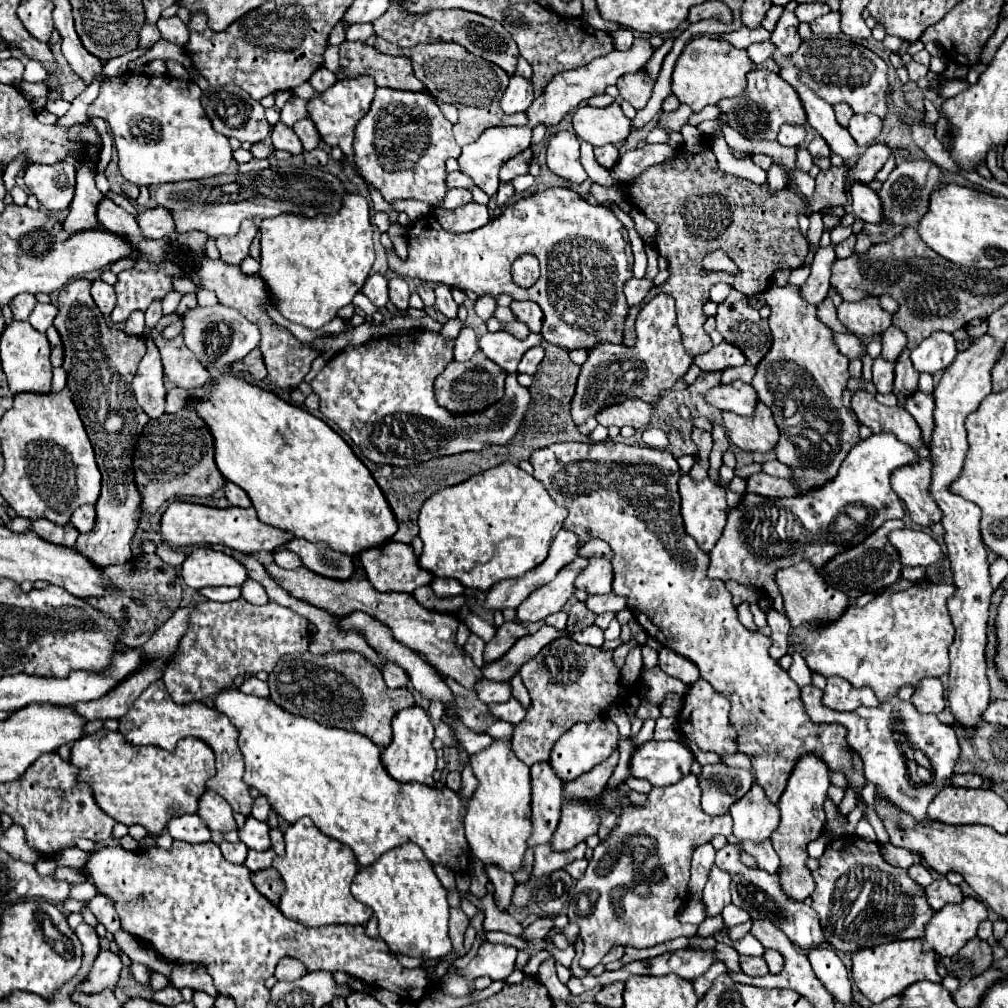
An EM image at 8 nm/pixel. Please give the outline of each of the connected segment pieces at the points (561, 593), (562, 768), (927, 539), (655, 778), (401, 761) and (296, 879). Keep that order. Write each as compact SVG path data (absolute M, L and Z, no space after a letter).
M579 557L571 561L567 567L563 567L563 571L559 571L559 575L551 583L535 589L523 601L523 605L519 605L517 619L519 621L541 621L547 615L561 611L563 605L575 593L575 579L587 565L589 565L589 559Z
M603 717L599 721L591 721L591 723L575 723L553 745L553 751L551 751L551 757L549 757L549 765L551 765L551 769L557 773L557 777L563 783L575 781L583 773L587 773L595 765L599 765L603 759L607 759L607 755L611 755L613 747L617 747L617 739L619 739L619 731L617 731L615 723L611 723L611 719L607 719L607 717Z
M913 529L893 531L891 545L897 547L901 563L907 567L939 565L945 559L939 543L925 531L913 531Z
M649 741L649 743L641 745L633 753L633 759L631 759L631 775L633 777L647 779L655 787L675 785L677 781L681 781L685 775L691 773L691 765L695 761L697 759L695 759L693 751L687 745L683 745L681 741Z
M421 707L399 711L399 715L395 715L395 721L393 721L393 741L381 753L383 765L387 767L389 775L393 775L393 779L403 783L419 781L419 783L433 785L433 771L435 771L437 757L431 741L433 741L433 723Z
M301 817L297 823L289 825L285 831L285 857L277 857L273 867L281 873L285 881L285 893L281 895L279 909L291 919L307 923L307 927L321 925L365 925L373 911L359 903L351 893L351 883L359 873L359 863L353 851L323 835L309 817Z

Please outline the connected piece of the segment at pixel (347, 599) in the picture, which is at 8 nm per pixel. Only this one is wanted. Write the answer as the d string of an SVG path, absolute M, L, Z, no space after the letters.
M271 563L265 569L293 597L303 599L327 613L349 615L351 611L365 611L371 617L379 617L383 623L387 623L387 627L391 627L395 639L399 639L401 643L407 643L407 647L411 647L413 651L419 651L429 663L435 663L435 667L439 667L443 675L455 679L465 689L473 689L473 685L479 679L483 679L481 669L475 667L471 657L465 651L457 649L455 645L459 619L449 613L437 613L421 607L411 593L381 593L381 591L375 591L375 587L371 587L367 579L345 579L345 581L329 579L313 573L307 567L287 571L287 569L281 569L277 563Z

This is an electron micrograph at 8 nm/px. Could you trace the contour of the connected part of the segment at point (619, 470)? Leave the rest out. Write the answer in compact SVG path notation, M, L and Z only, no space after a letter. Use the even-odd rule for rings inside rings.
M605 441L605 443L555 443L555 445L547 445L547 447L541 447L539 451L535 451L531 457L529 457L531 465L533 465L533 477L539 479L545 489L549 491L551 499L557 503L557 505L563 505L567 511L569 511L569 517L565 519L565 529L573 531L581 543L589 541L589 539L603 539L611 545L615 557L613 557L613 571L615 571L615 579L613 579L613 591L617 595L625 595L627 597L627 607L631 609L631 613L635 615L635 619L639 619L641 627L651 635L655 637L661 645L673 649L675 653L691 659L695 665L699 665L699 671L701 671L701 677L707 679L717 691L723 691L727 695L731 695L731 723L735 723L737 731L739 731L739 751L745 753L751 763L753 763L753 769L757 773L757 783L765 789L765 795L771 803L777 803L785 785L787 785L787 777L793 769L793 763L799 755L803 753L815 753L819 757L823 757L827 761L827 767L829 771L843 771L847 775L847 781L849 781L849 787L853 787L857 791L857 799L861 799L859 795L859 789L863 787L865 783L865 777L857 771L851 769L851 753L853 749L847 747L847 741L845 741L845 731L843 731L843 725L837 725L837 723L813 723L803 707L803 701L801 701L801 689L795 685L795 681L789 677L789 673L769 655L769 647L771 647L771 639L761 635L761 633L753 633L749 631L745 625L741 625L741 621L737 619L737 609L733 607L731 603L731 593L727 591L725 583L723 581L711 581L707 577L707 567L709 567L709 555L699 551L697 543L685 533L683 529L683 519L681 519L681 513L679 513L679 493L677 493L677 481L681 477L681 467L677 465L675 457L667 451L667 449L653 449L653 447L631 447L631 445L625 445L625 443L615 443L615 441Z

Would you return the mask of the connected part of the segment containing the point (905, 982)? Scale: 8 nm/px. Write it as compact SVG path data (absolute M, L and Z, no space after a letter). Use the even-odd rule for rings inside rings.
M909 939L909 941L895 941L887 943L883 947L869 947L867 951L857 951L853 955L853 967L851 975L859 991L871 1001L881 1003L887 997L901 995L911 983L917 981L941 981L937 973L937 955L935 951L923 951L921 939Z

